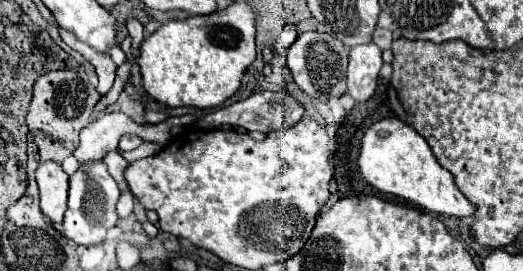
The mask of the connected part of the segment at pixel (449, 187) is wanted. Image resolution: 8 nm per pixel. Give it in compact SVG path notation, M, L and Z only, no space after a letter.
M398 118L378 120L366 130L362 138L358 166L364 180L380 192L406 198L434 214L468 218L476 212L476 206L466 200L464 194L456 188L454 176L438 164L428 142L412 126Z

